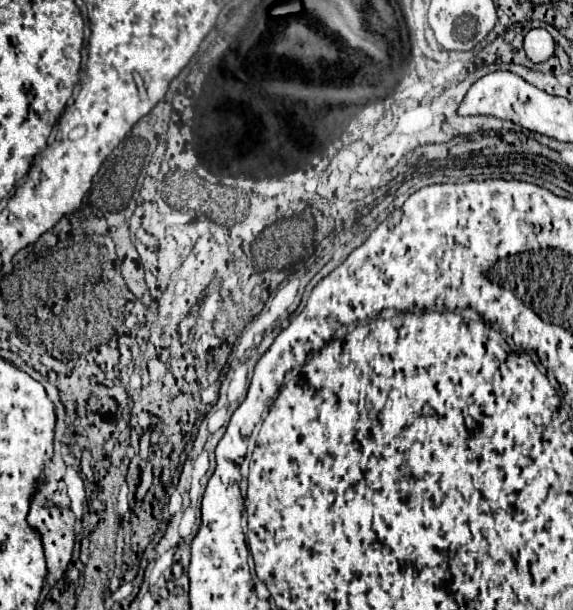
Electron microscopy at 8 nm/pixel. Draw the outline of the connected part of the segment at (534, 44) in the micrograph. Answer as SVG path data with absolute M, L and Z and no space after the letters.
M529 29L523 39L523 49L527 59L533 63L543 63L553 55L555 43L547 29Z

